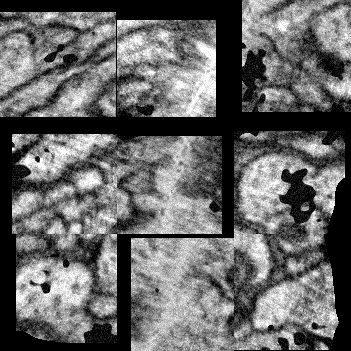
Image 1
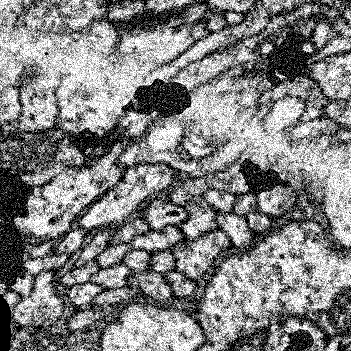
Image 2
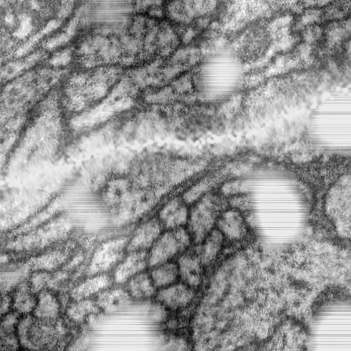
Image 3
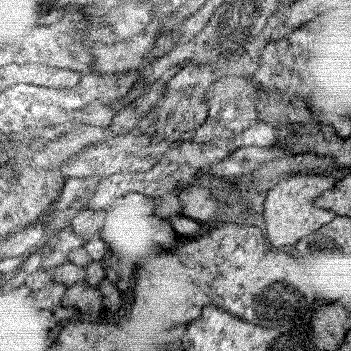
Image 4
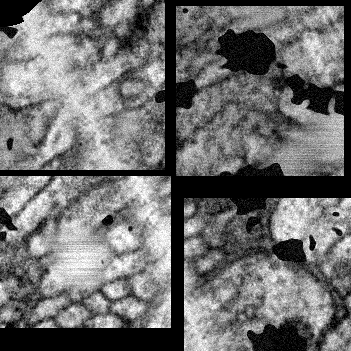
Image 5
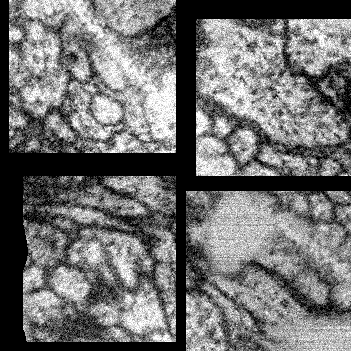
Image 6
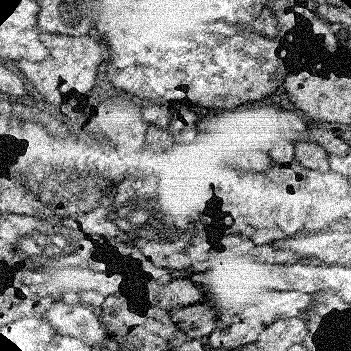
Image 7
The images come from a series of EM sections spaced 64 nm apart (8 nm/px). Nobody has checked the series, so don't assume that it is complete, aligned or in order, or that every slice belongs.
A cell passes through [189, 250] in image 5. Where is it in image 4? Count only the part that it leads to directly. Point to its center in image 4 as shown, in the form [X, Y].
[169, 205]

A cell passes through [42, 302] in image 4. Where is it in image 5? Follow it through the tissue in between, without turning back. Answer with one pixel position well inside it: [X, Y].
[77, 316]

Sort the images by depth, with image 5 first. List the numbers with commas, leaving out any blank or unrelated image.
5, 3, 7, 1, 2, 6, 4

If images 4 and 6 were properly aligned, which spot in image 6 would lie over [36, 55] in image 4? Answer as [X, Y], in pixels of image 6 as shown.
[151, 314]

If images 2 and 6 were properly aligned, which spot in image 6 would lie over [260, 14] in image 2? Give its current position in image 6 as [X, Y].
[48, 211]

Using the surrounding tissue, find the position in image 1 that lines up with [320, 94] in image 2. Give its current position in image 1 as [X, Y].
[273, 52]

